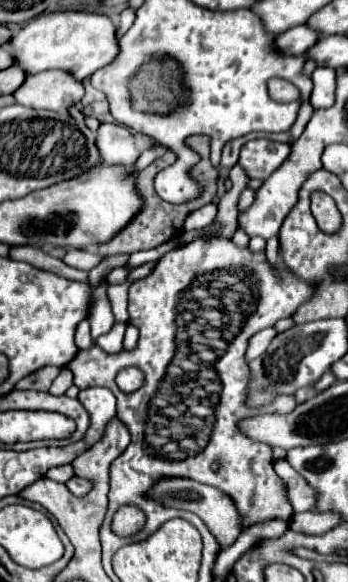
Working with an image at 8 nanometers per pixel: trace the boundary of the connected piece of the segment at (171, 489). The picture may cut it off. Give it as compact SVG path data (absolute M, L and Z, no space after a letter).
M163 478L156 482L154 486L155 492L152 490L150 496L164 502L164 506L176 506L176 508L196 512L202 518L202 522L208 526L208 530L212 534L216 534L220 550L226 550L228 546L232 546L236 542L236 538L242 534L242 520L240 520L242 514L234 506L232 498L228 494L224 494L222 490L194 482L194 480L186 480L186 478Z

